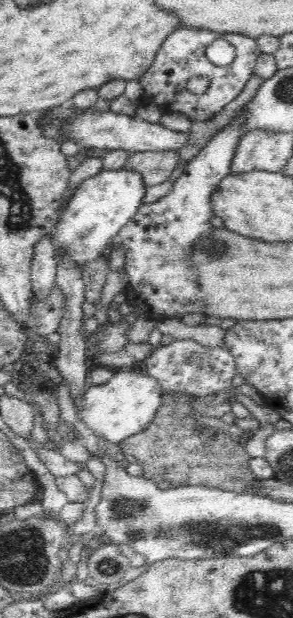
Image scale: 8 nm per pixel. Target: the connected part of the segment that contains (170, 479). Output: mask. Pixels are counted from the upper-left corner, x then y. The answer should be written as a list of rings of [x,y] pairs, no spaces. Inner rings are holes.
[[[165,394],[154,419],[147,428],[135,436],[118,443],[121,456],[133,455],[136,463],[143,467],[144,478],[155,482],[161,490],[185,486],[218,487],[220,490],[237,493],[255,494],[259,478],[249,471],[251,457],[245,452],[245,446],[236,438],[218,428],[200,425],[191,407],[195,399],[192,394]],[[207,431],[207,435],[202,432]]]

